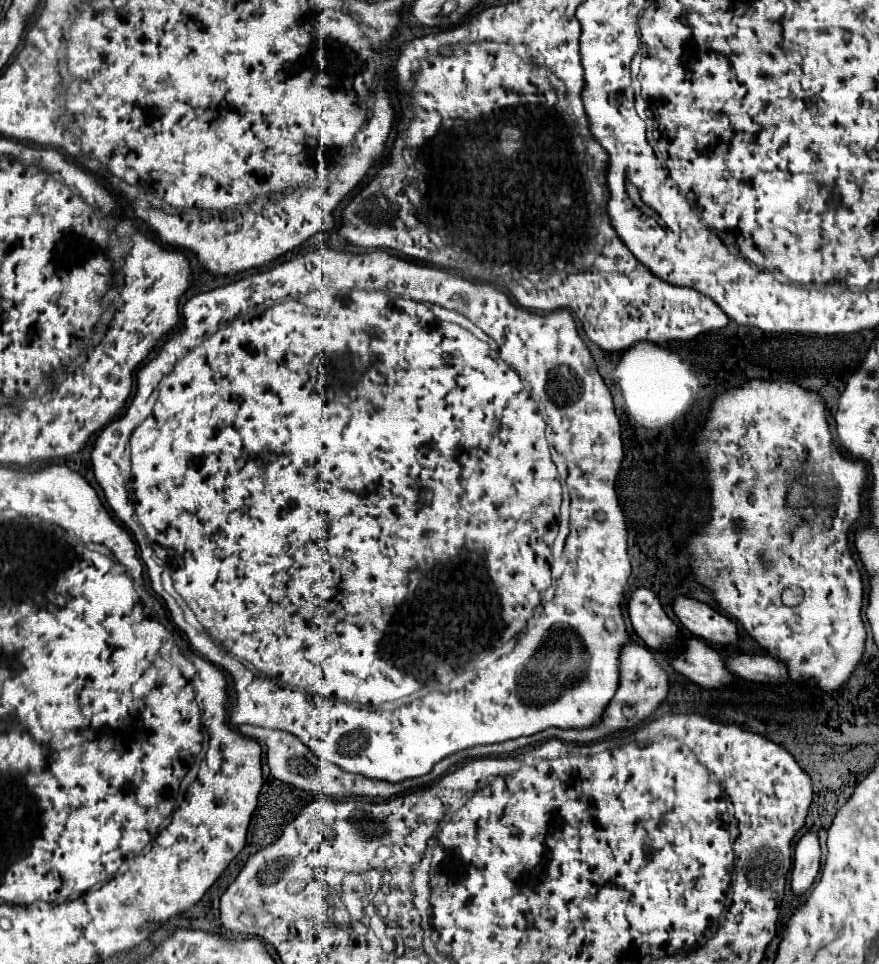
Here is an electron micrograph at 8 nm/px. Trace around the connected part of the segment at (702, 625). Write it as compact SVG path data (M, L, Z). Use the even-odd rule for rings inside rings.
M676 597L672 609L678 621L698 639L706 639L722 645L738 641L736 623L720 615L718 611L710 609L706 603L688 597Z

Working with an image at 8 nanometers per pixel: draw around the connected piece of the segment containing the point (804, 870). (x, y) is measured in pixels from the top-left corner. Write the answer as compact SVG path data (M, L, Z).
M806 833L796 845L794 869L792 869L792 877L790 877L792 891L798 895L808 891L818 875L818 869L820 869L818 837L816 837L816 833Z

